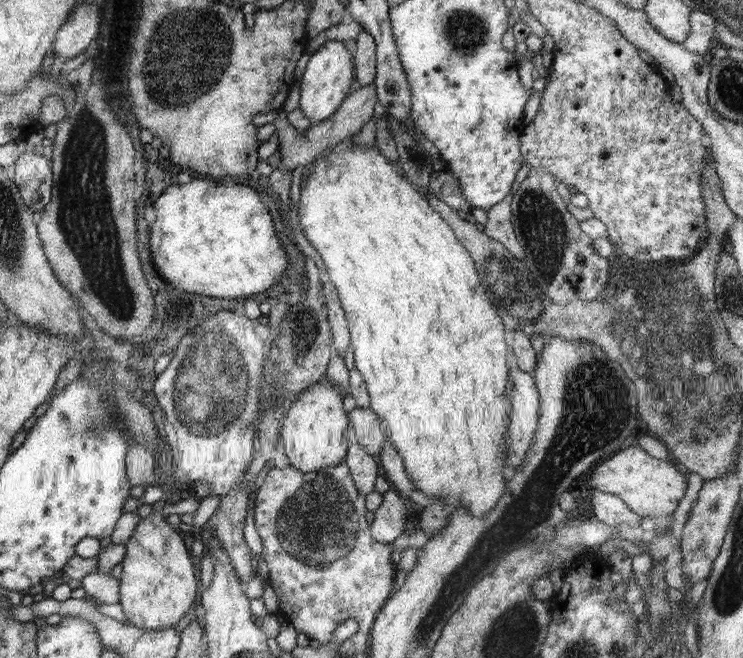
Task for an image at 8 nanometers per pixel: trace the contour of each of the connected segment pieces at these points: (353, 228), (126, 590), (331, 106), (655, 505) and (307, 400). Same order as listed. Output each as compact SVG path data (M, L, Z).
M349 140L344 141L339 146L330 148L324 154L326 157L318 157L314 163L312 163L312 173L308 175L308 181L302 182L301 193L300 193L300 203L298 206L298 216L301 227L304 230L304 234L314 248L320 253L322 260L325 262L326 270L328 270L329 281L333 284L336 289L339 301L341 302L342 308L344 309L346 318L349 320L349 331L350 331L350 340L352 354L354 354L355 360L355 369L361 372L361 375L366 382L366 390L368 390L370 395L370 408L387 423L386 437L393 447L397 450L397 453L402 457L406 472L408 473L409 479L414 483L414 486L427 494L432 496L433 500L441 498L441 500L446 500L455 504L463 504L467 506L467 509L471 511L472 515L475 515L476 518L482 518L485 514L491 512L496 505L499 504L500 498L504 496L504 493L507 492L506 485L506 476L504 476L504 470L507 468L507 430L509 426L508 413L511 410L511 400L506 398L506 388L508 388L508 344L506 344L506 338L504 338L504 324L502 324L502 318L498 316L496 309L492 306L490 300L488 300L488 294L482 284L480 284L480 278L478 278L478 273L476 273L476 268L474 268L474 261L470 256L470 253L464 248L464 245L454 236L454 231L446 221L434 211L430 206L428 201L426 201L425 196L416 189L416 186L408 181L401 172L401 168L397 164L392 163L390 159L386 159L386 156L382 155L378 151L378 146L374 144L373 148L361 147L358 145L352 145L352 142Z
M164 501L151 504L151 514L141 518L125 544L122 561L119 603L132 626L150 630L168 630L192 608L198 594L198 578L188 546L178 528L172 528L162 514Z
M328 41L311 55L302 80L298 82L299 106L304 116L313 123L326 121L334 116L340 105L352 92L356 82L353 50L344 41Z
M640 446L626 448L618 454L614 454L594 468L590 480L592 488L600 492L613 494L621 498L636 514L641 517L656 519L669 514L673 514L678 503L686 494L688 482L686 481L686 471L676 470L668 460L656 460L650 454L644 452Z
M311 384L298 393L287 408L284 426L279 435L290 466L304 473L324 466L340 465L348 448L351 420L344 409L342 394L330 384Z

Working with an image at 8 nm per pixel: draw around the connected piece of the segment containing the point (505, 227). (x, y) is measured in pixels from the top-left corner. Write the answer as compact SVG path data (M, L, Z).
M513 193L508 195L508 198L504 198L499 205L492 206L492 209L487 211L488 220L484 223L483 231L490 238L501 242L510 254L523 259L525 257L524 248L518 242L515 230L511 227L512 198L514 198Z

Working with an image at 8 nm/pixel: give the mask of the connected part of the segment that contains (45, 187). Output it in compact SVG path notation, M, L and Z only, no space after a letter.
M30 150L22 154L12 167L13 178L23 202L36 213L42 213L52 200L52 163Z

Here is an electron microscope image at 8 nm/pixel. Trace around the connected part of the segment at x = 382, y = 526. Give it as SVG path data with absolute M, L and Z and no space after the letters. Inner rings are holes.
M393 488L382 493L382 496L382 504L377 508L370 526L372 536L378 542L394 542L398 536L404 533L406 506Z

